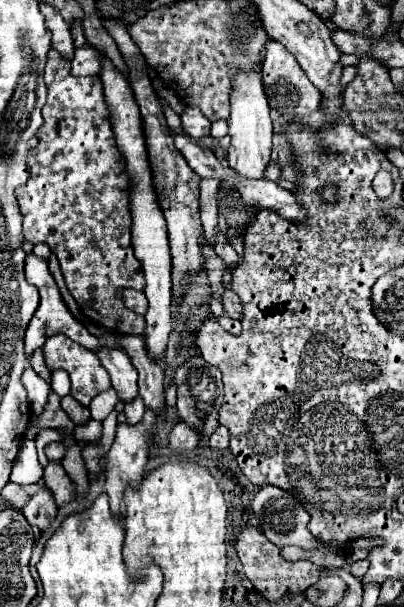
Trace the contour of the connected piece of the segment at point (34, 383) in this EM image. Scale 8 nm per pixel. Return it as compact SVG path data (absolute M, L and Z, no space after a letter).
M28 368L22 376L22 384L28 392L28 402L30 402L30 408L32 408L32 416L40 416L46 402L48 402L48 396L52 392L50 384L46 380L42 380L32 368Z

